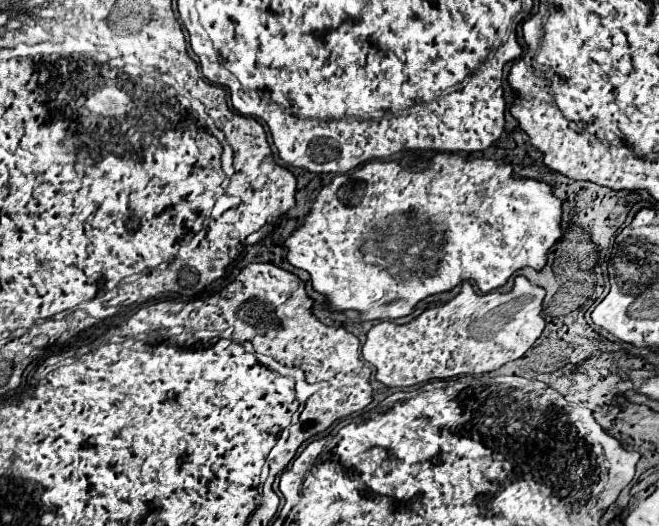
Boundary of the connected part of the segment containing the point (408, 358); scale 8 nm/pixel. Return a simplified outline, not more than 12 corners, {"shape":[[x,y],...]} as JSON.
{"shape":[[470,282],[411,323],[381,321],[363,359],[387,387],[481,375],[545,329],[545,291]]}

